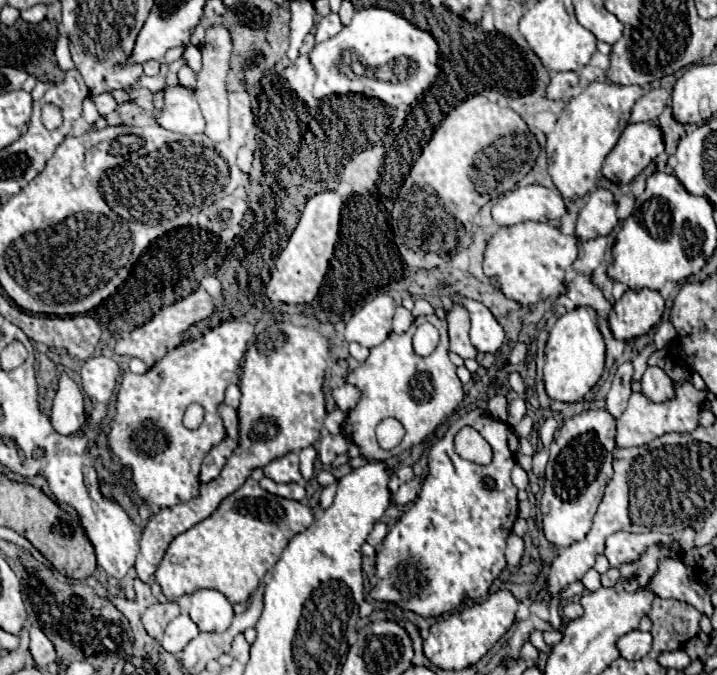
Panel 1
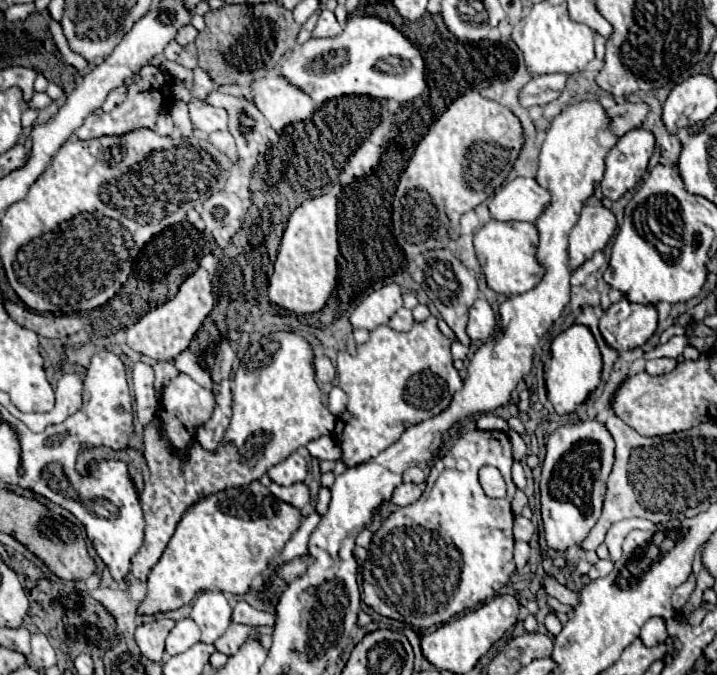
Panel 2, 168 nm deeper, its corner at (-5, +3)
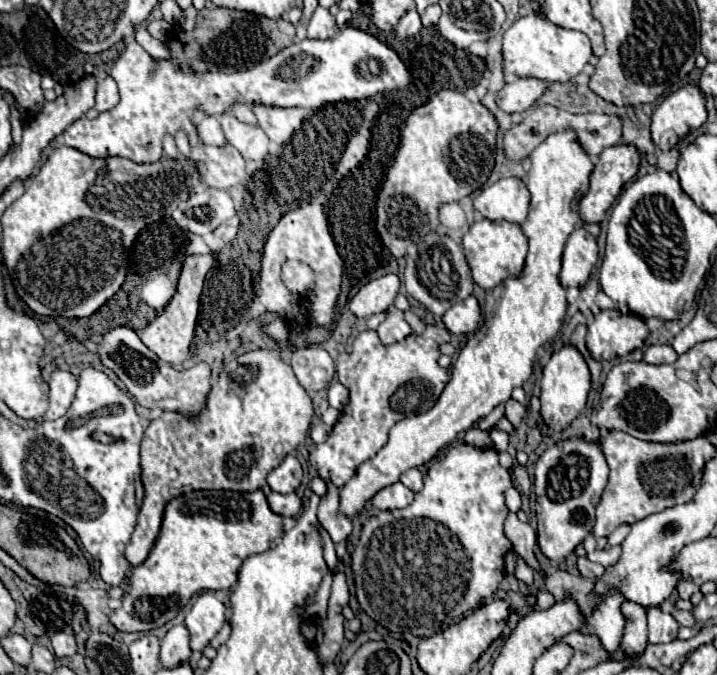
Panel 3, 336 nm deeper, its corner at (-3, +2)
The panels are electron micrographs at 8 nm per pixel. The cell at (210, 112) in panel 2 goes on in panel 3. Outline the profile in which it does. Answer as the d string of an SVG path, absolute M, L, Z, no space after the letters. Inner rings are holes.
M231 113L219 115L219 121L225 131L227 141L233 147L237 147L245 159L265 159L267 157L269 139L263 133L263 129L259 129L257 125L243 123L237 117L233 117Z

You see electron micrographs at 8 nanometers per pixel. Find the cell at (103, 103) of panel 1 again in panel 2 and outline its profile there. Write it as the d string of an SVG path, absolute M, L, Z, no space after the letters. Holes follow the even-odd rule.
M121 86L121 88L117 88L117 90L113 90L107 98L105 98L105 102L103 102L103 110L105 112L111 112L117 104L121 104L121 100L125 98L125 94L127 94L127 90L125 90L125 86Z

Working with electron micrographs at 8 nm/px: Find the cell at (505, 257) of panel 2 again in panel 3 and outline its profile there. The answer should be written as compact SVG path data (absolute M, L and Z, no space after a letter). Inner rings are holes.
M479 219L463 237L463 253L469 263L473 281L481 289L493 289L499 281L503 281L503 277L511 277L519 273L519 269L523 269L523 261L527 255L527 237L517 223Z

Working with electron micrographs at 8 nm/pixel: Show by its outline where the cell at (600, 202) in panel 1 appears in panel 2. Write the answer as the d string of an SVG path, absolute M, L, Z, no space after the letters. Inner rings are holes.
M585 204L579 222L571 230L569 238L569 258L571 266L581 266L597 250L603 250L609 238L617 230L615 214L599 204Z

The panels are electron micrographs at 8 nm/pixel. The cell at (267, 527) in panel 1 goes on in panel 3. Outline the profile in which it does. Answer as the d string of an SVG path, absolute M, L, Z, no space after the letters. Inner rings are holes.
M191 491L165 505L159 535L149 557L133 567L123 605L111 611L109 621L123 633L147 633L177 617L187 601L201 591L219 591L235 585L245 555L263 553L283 535L283 519L267 505L263 491Z

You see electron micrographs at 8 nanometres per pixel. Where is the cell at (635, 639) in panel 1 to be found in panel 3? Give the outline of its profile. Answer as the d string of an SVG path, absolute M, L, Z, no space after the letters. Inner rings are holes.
M651 607L647 611L647 621L649 621L649 643L671 643L677 639L679 623L669 613Z

